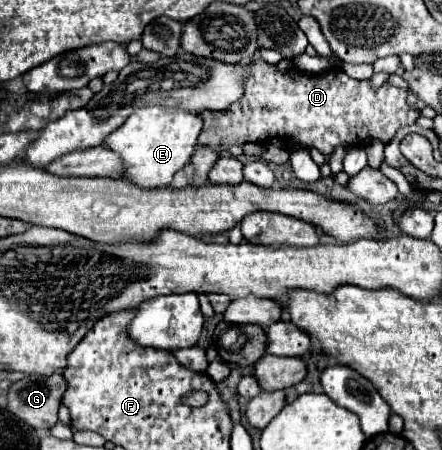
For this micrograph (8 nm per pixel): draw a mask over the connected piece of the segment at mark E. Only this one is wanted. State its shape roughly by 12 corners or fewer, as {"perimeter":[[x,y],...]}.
{"perimeter":[[144,106],[106,136],[122,176],[170,186],[202,118]]}

